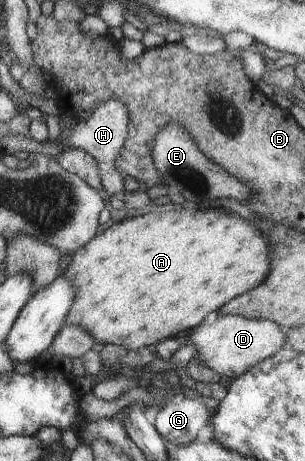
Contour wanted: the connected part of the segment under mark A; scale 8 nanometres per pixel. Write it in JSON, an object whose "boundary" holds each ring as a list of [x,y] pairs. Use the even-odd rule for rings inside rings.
{"boundary":[[[194,205],[188,207],[178,207],[163,213],[147,213],[133,217],[129,220],[123,220],[112,225],[102,233],[98,233],[88,244],[79,248],[68,267],[62,272],[63,277],[71,281],[75,288],[73,303],[71,304],[68,316],[66,316],[66,325],[79,325],[84,331],[89,332],[96,343],[114,344],[116,346],[130,349],[131,351],[140,350],[142,347],[150,347],[166,340],[166,338],[178,337],[178,334],[184,330],[193,329],[196,325],[202,323],[204,317],[214,310],[218,310],[229,300],[256,288],[266,277],[269,271],[271,260],[270,252],[274,252],[274,247],[267,240],[265,232],[258,231],[250,225],[248,220],[240,218],[234,213],[224,212],[223,209],[205,209],[206,212],[200,212],[200,208]]]}

